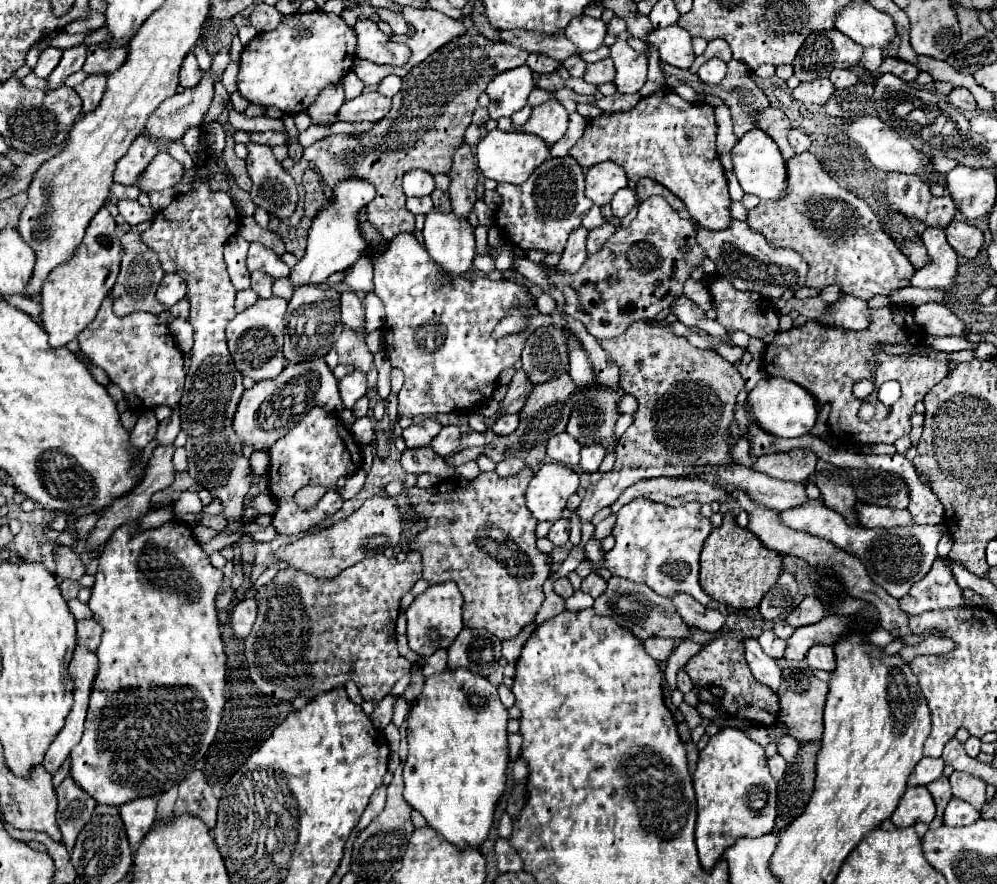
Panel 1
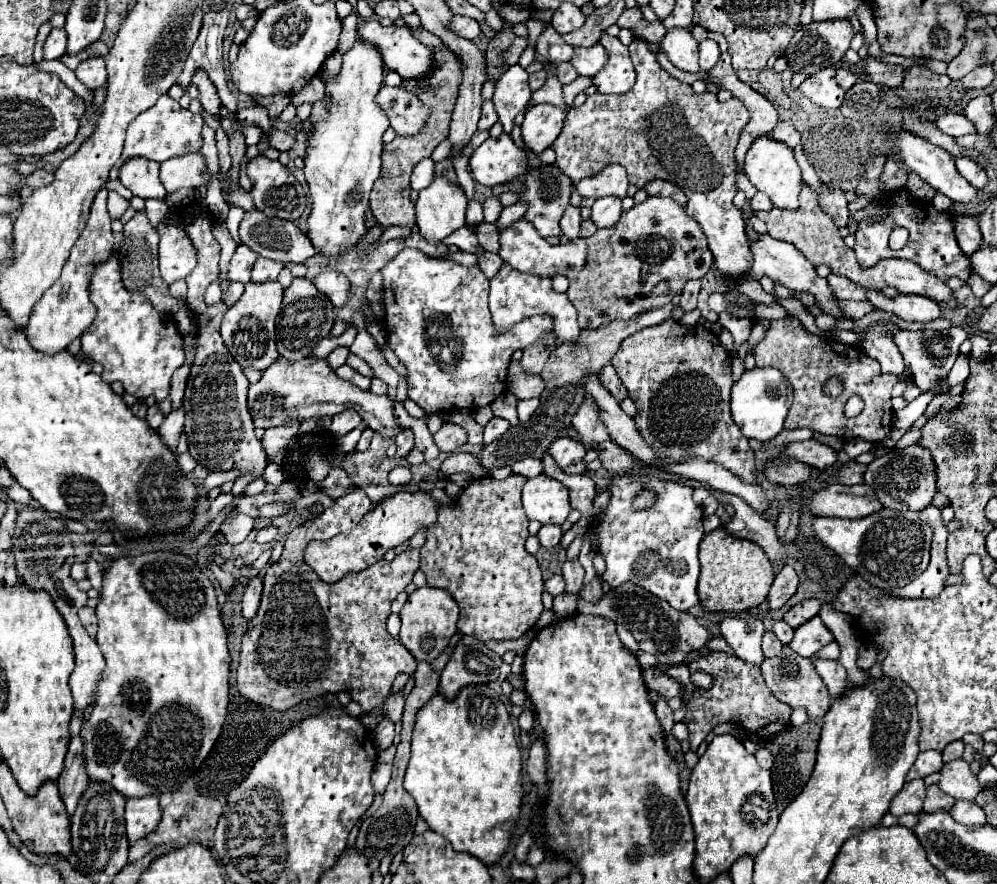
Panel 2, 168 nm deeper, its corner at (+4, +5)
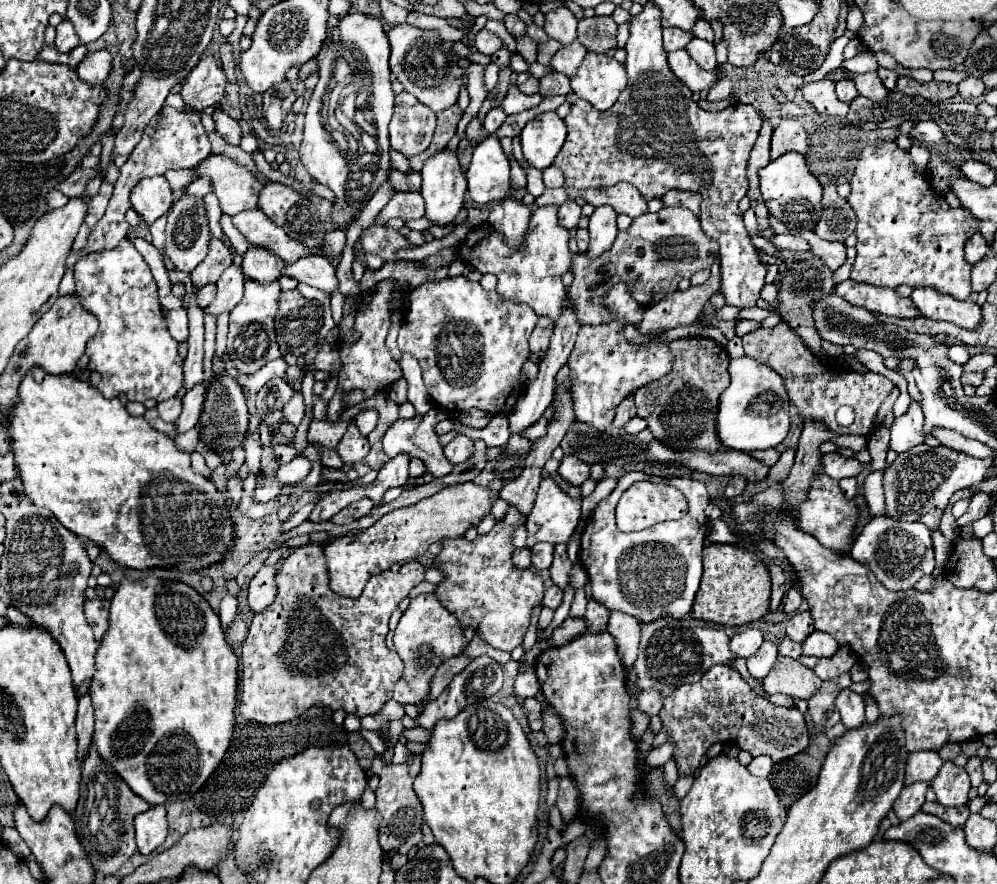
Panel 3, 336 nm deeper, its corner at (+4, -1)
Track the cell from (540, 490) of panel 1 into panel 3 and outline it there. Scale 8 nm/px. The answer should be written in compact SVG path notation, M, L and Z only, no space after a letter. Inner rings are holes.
M543 479L537 491L535 505L527 515L529 539L525 547L533 547L539 541L549 541L553 545L567 543L577 527L581 515L581 501L571 499L563 493L553 479Z

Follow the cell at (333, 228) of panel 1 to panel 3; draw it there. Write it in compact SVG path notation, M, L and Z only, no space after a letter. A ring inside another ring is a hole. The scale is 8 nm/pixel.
M347 13L345 17L341 17L339 21L339 31L335 29L333 31L333 39L331 39L331 47L323 47L321 53L317 55L319 63L321 63L321 71L319 71L319 83L309 99L309 105L307 105L307 113L305 113L305 127L303 127L303 141L301 141L301 147L299 147L299 153L301 153L301 163L305 165L307 173L321 185L327 185L333 193L335 193L335 201L333 201L333 207L331 207L331 221L335 227L341 227L341 225L347 225L349 221L353 221L359 211L363 209L367 197L373 197L379 189L381 183L387 181L389 177L389 133L387 133L387 125L391 121L391 115L393 115L393 91L391 91L391 81L389 81L389 41L387 41L387 35L381 27L381 21L375 19L375 17L367 17L363 13Z

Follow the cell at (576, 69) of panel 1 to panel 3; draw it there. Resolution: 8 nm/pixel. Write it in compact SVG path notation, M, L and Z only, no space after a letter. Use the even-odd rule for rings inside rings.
M549 73L545 77L539 79L541 81L541 87L539 87L539 93L543 97L547 95L567 95L571 93L571 79L563 73Z

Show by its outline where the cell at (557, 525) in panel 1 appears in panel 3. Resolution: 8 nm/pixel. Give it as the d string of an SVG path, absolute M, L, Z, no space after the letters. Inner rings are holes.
M537 543L533 549L533 567L537 569L547 569L551 567L553 561L553 545L551 543Z

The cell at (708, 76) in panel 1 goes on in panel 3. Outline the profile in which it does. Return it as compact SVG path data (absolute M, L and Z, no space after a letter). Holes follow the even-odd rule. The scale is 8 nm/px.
M693 37L693 41L687 45L689 55L707 71L715 71L717 69L717 59L715 59L715 45L703 39Z

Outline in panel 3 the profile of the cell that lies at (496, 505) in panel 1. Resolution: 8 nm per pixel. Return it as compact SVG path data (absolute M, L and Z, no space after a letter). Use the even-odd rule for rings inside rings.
M509 505L503 519L487 535L477 535L473 541L465 537L441 539L441 553L435 557L435 569L443 571L445 579L435 585L435 597L451 611L463 629L471 627L485 643L501 651L513 651L523 643L529 629L533 609L543 601L543 579L533 569L515 567L511 555L513 531L525 523L525 515Z

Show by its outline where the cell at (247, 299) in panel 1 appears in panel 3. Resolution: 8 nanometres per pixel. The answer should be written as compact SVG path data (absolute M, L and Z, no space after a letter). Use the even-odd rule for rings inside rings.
M209 283L209 285L205 285L205 289L201 289L199 293L197 293L197 305L201 307L201 309L205 309L213 299L217 297L217 289L215 289L215 283Z

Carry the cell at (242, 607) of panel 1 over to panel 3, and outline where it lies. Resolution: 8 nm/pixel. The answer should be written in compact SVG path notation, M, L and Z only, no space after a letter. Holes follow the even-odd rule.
M277 565L273 567L261 567L259 573L251 579L249 583L249 595L247 595L247 603L249 609L253 613L261 613L275 597L277 589L275 589L275 573L277 573Z

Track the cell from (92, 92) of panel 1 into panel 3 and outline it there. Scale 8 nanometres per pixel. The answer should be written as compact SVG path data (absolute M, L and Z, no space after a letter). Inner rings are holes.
M109 51L87 53L85 61L77 67L79 79L89 85L103 85L109 71L111 71L111 53Z

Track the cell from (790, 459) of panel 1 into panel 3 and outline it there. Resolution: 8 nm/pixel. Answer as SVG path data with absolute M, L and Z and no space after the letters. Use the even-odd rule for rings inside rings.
M825 453L825 455L821 455L819 463L821 463L823 473L835 481L839 481L843 477L855 477L857 473L863 471L863 467L857 459L847 459L839 453Z

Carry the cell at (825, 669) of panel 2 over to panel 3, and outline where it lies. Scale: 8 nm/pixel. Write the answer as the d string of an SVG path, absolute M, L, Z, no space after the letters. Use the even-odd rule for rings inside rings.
M849 687L841 689L835 697L835 707L841 713L841 723L847 729L855 729L859 725L863 725L865 721L865 705L863 705L863 697L853 693Z

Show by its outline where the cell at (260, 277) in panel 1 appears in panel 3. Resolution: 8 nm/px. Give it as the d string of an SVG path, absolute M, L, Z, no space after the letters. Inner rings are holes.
M249 247L249 251L243 257L245 277L259 281L263 285L277 281L283 275L283 269L285 269L285 265L281 265L281 261L277 261L277 257L273 257L273 253L265 253L263 249Z

